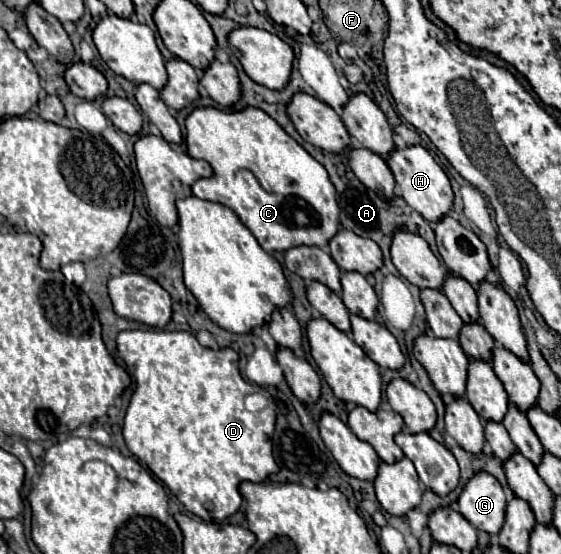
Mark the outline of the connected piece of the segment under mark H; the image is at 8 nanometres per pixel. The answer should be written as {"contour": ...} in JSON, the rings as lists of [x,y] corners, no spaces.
{"contour":[[[417,144],[417,146],[407,146],[403,150],[395,148],[387,156],[387,166],[395,176],[395,182],[399,186],[399,196],[405,198],[405,202],[413,210],[417,210],[427,222],[437,222],[445,212],[451,210],[453,190],[449,178],[423,146]]]}

